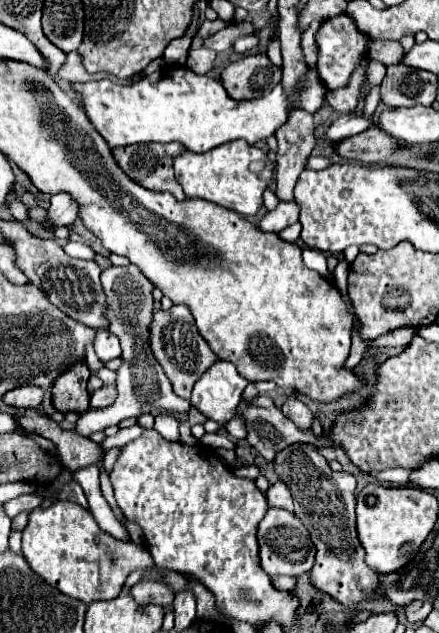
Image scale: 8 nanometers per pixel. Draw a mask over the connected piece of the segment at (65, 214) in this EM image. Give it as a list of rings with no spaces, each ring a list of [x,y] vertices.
[[[58,192],[50,198],[48,216],[56,226],[66,226],[78,220],[78,204],[68,192]]]

